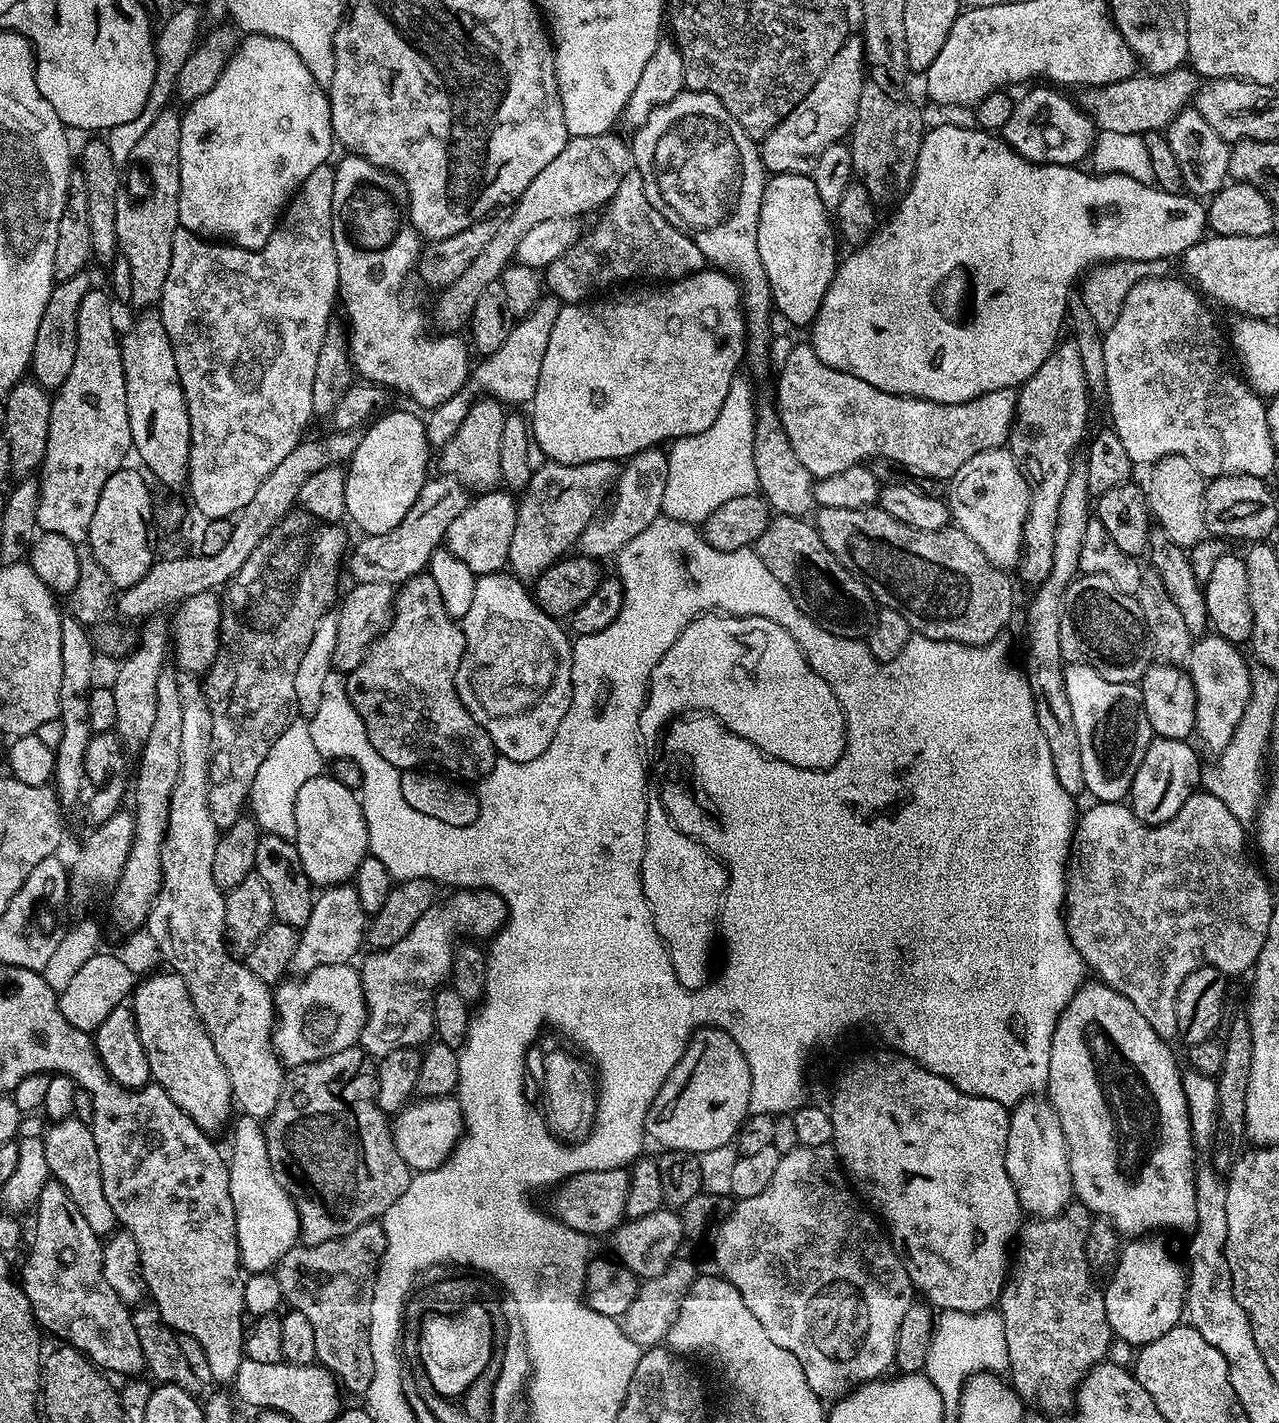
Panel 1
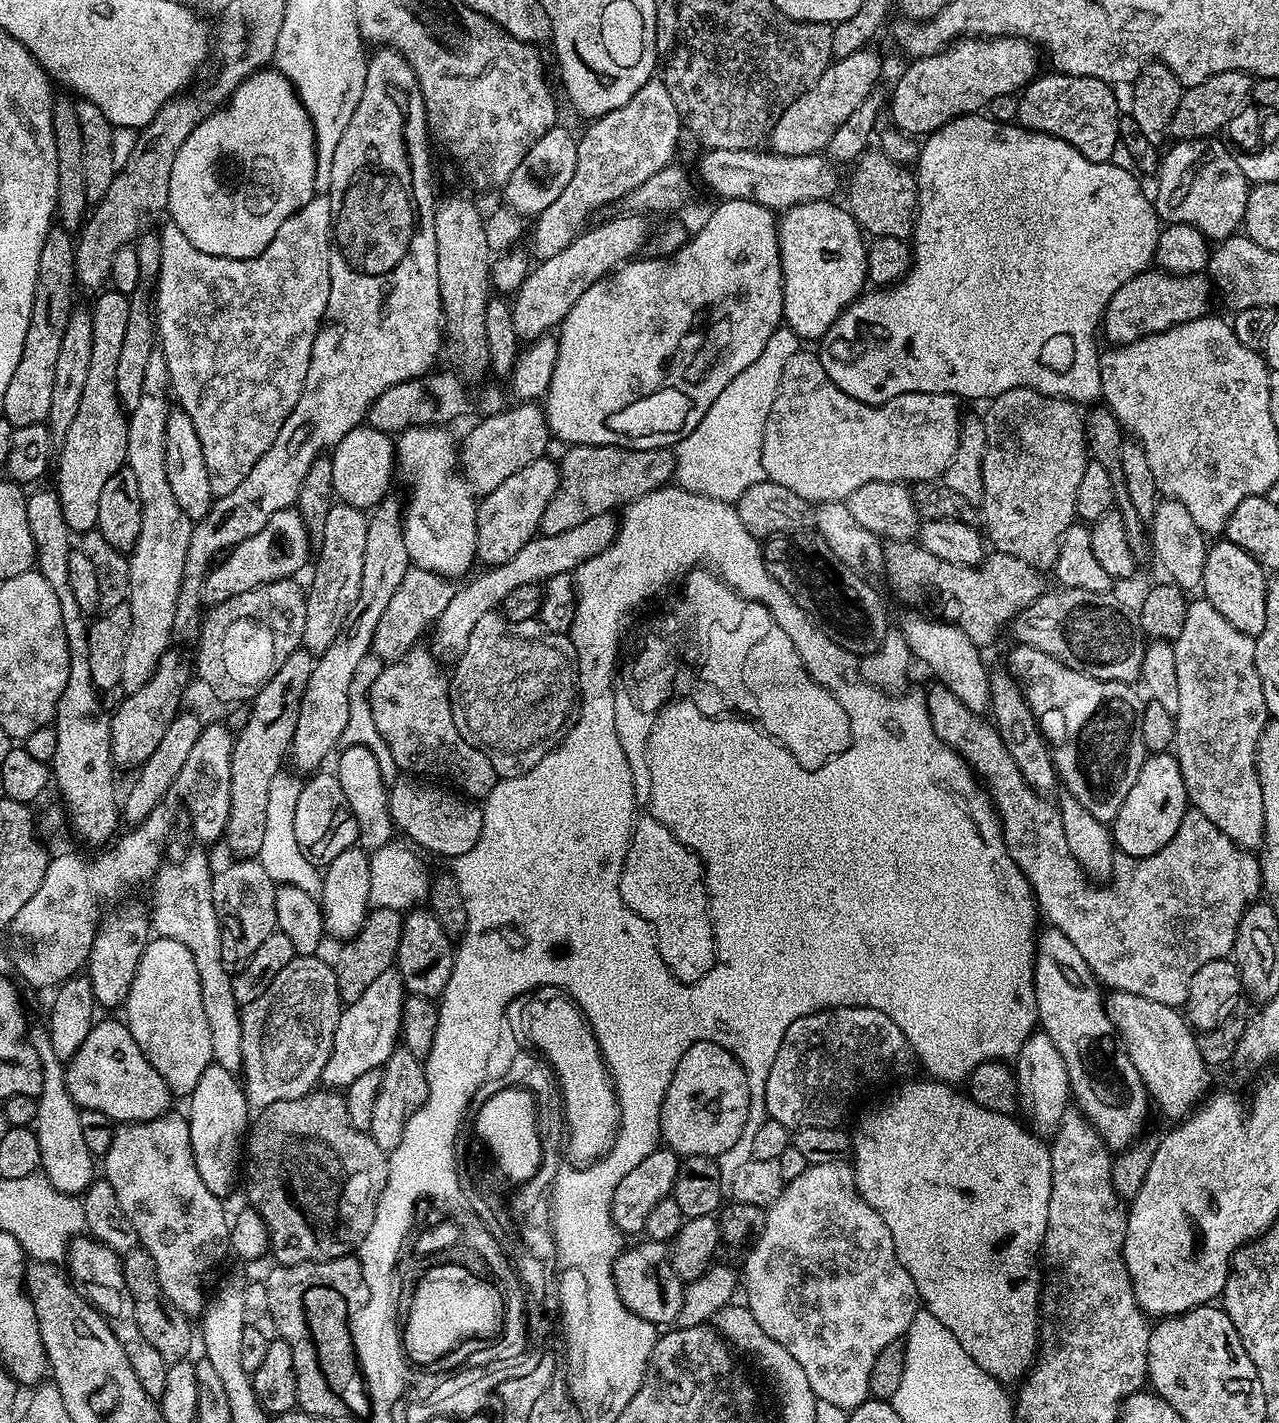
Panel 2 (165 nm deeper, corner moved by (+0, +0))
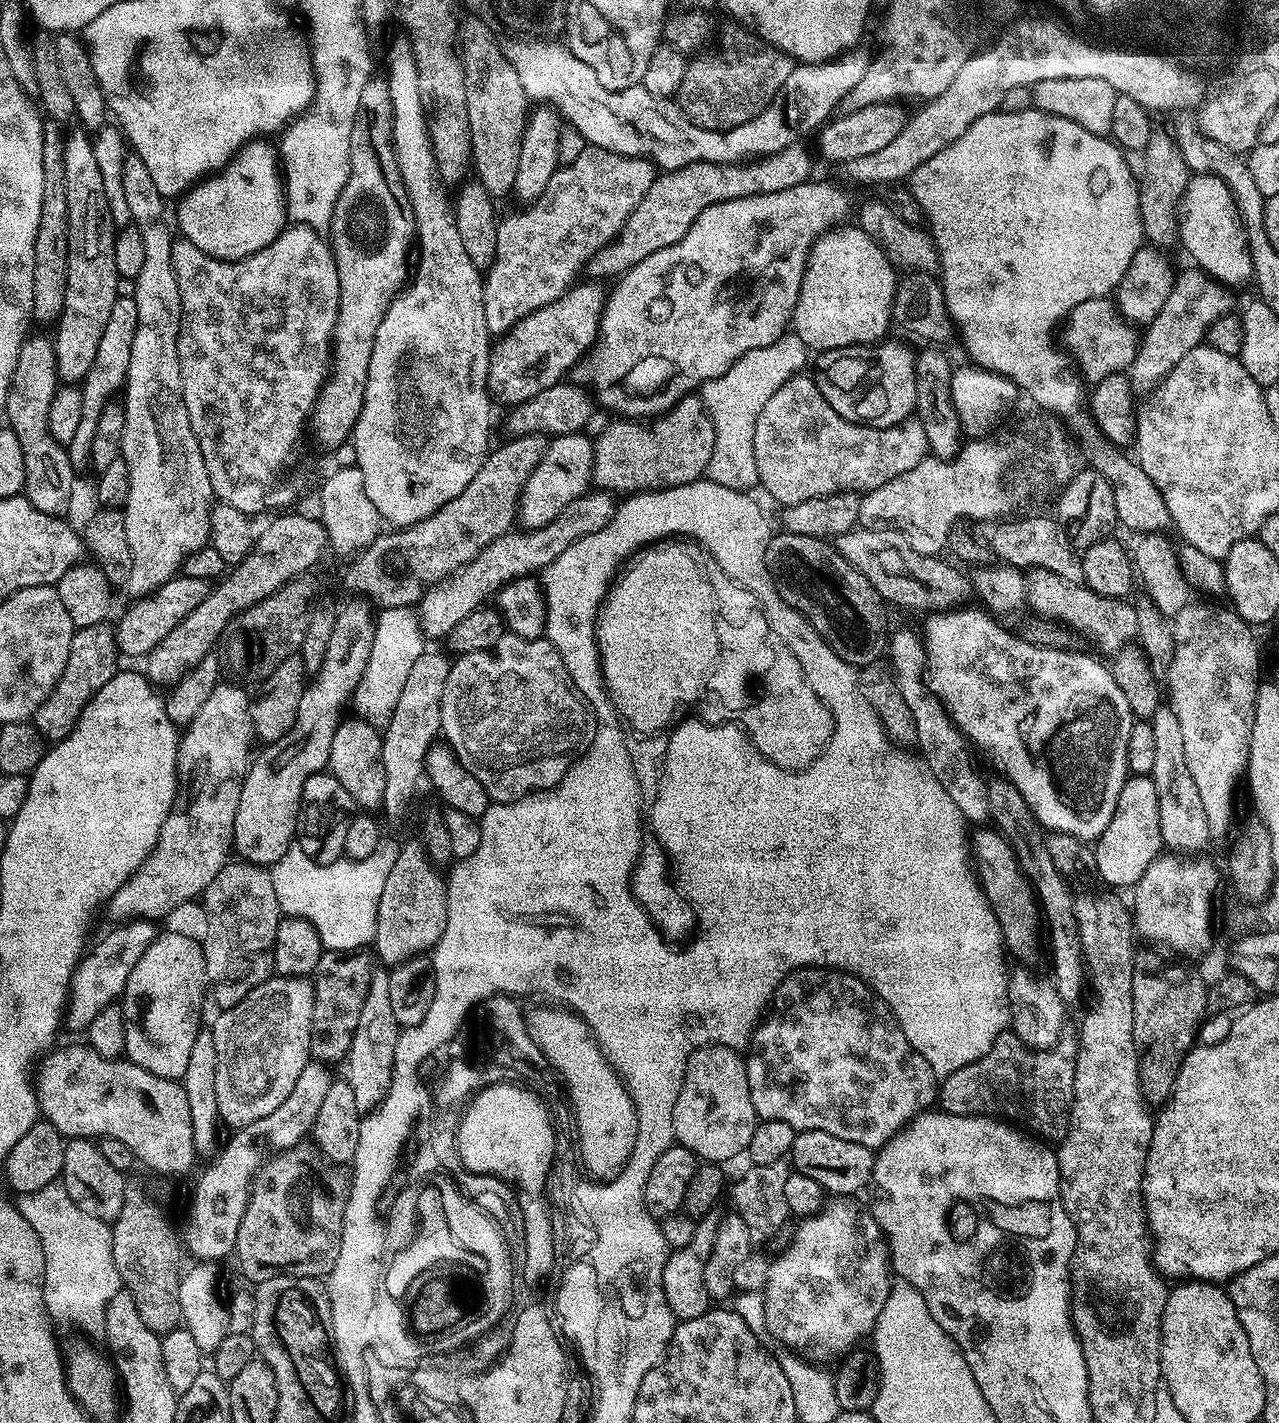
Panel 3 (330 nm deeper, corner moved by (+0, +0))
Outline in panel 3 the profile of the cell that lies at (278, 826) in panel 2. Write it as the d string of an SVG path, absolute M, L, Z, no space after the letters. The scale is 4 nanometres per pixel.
M382 838L365 860L341 859L334 870L326 864L315 864L299 846L293 846L282 854L279 862L271 865L270 871L274 882L274 894L278 894L278 906L284 916L306 918L318 930L318 938L322 938L325 949L330 952L355 952L371 945L376 938L376 907L382 898L382 890L386 887L386 877L398 859L401 845L388 838Z

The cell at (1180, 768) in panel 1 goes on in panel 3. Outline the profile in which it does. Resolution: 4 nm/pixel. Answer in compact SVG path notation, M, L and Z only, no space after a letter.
M1129 775L1122 786L1122 794L1118 794L1118 806L1114 806L1114 814L1095 841L1096 876L1104 879L1113 889L1131 889L1142 874L1161 855L1164 848L1162 826L1160 825L1158 808L1158 790L1154 790L1151 776Z

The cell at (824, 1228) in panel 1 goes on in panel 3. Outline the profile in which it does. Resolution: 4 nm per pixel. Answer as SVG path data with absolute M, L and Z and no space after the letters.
M832 1198L827 1201L822 1209L812 1216L803 1217L796 1225L796 1233L793 1240L786 1246L783 1253L777 1255L769 1266L769 1276L762 1291L764 1298L764 1317L768 1327L768 1336L776 1339L780 1346L807 1358L809 1361L832 1360L835 1356L847 1357L848 1353L857 1347L856 1344L864 1335L871 1333L876 1327L882 1310L891 1298L894 1273L892 1271L892 1255L888 1252L888 1242L884 1238L884 1232L878 1226L878 1222L872 1217L871 1211L860 1204L855 1204L852 1198Z

